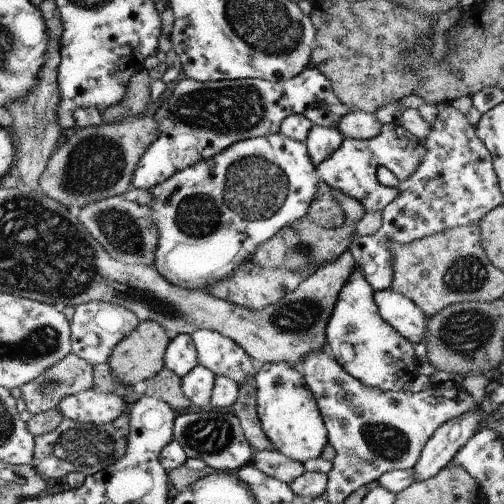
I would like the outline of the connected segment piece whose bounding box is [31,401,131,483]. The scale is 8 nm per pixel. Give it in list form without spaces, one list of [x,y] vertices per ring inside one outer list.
[[[129,401],[129,408],[120,414],[120,418],[116,418],[110,424],[100,424],[100,426],[64,418],[55,430],[42,436],[36,436],[35,458],[31,465],[41,477],[53,483],[70,472],[94,475],[97,470],[116,463],[116,460],[122,459],[127,452],[130,436],[130,405],[131,401]]]

